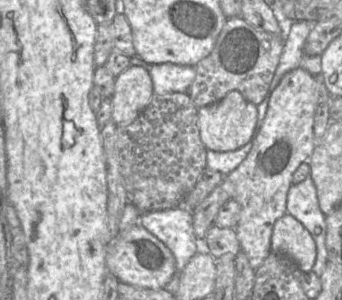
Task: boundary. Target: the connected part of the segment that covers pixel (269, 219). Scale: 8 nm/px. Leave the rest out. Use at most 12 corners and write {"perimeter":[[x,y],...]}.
{"perimeter":[[287,72],[221,187],[256,270],[315,147],[315,76]]}

